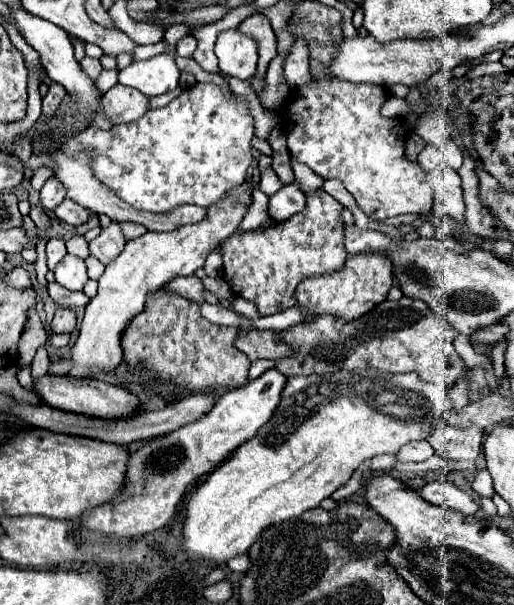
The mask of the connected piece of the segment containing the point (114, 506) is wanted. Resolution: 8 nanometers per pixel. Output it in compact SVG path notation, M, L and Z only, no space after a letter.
M269 369L243 387L225 391L215 401L211 411L197 421L179 427L169 435L157 437L149 445L131 453L125 489L133 495L129 495L121 503L107 503L93 509L81 519L81 523L85 523L87 529L119 537L145 535L165 527L173 517L185 489L201 475L207 475L209 471L219 467L237 449L237 445L251 439L251 435L255 435L257 429L271 419L273 411L279 405L285 383L285 375L281 375L277 369Z

